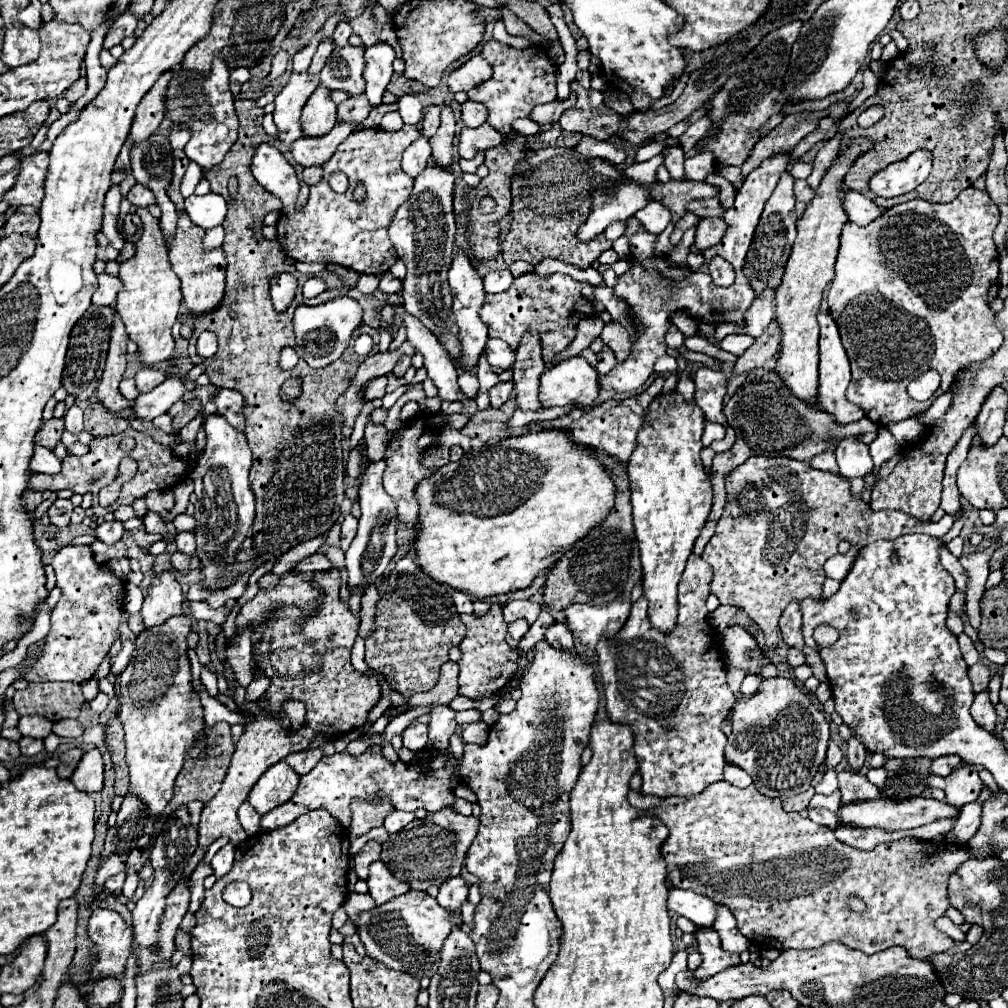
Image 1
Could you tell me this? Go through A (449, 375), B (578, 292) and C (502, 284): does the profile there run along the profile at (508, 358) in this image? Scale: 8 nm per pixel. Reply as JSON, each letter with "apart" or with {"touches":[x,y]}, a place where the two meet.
{"A":"apart","B":{"touches":[503,341]},"C":"apart"}

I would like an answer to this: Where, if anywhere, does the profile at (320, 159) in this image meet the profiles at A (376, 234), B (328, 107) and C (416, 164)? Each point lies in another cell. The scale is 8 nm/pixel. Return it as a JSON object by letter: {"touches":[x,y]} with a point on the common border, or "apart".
{"A":{"touches":[337,148]},"B":{"touches":[321,136]},"C":"apart"}

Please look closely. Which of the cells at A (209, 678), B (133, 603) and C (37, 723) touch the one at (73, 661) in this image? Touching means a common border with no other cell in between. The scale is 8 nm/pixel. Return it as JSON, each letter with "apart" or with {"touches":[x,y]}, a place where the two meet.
{"A":"apart","B":{"touches":[124,597]},"C":"apart"}

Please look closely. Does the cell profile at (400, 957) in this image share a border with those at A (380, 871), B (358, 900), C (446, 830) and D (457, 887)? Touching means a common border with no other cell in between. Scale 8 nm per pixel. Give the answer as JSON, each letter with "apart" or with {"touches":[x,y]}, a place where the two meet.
{"A":{"touches":[393,898]},"B":{"touches":[364,911]},"C":{"touches":[417,890]},"D":{"touches":[444,907]}}

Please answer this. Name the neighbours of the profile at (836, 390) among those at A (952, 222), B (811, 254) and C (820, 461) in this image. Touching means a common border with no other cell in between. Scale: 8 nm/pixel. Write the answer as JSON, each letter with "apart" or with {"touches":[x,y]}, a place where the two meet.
{"A":{"touches":[849,365]},"B":{"touches":[818,358]},"C":"apart"}

